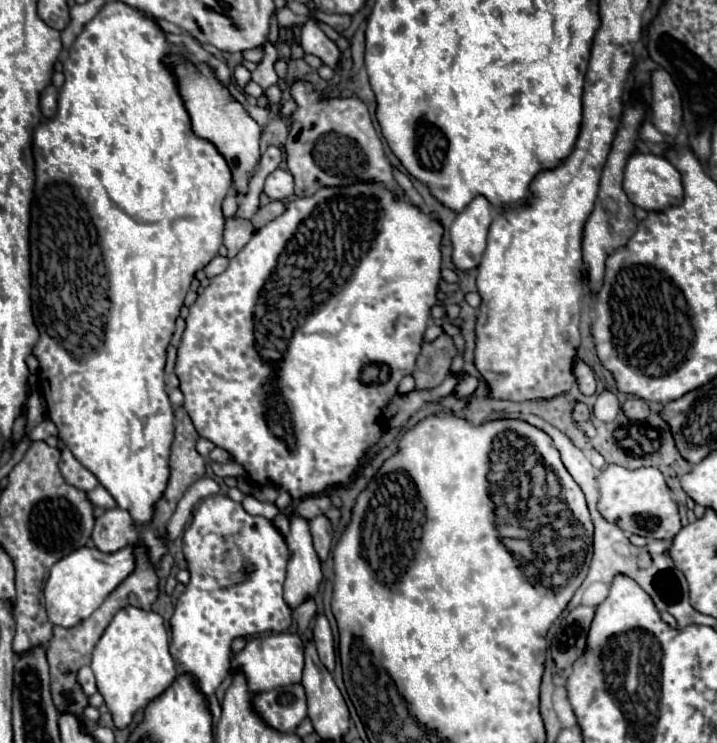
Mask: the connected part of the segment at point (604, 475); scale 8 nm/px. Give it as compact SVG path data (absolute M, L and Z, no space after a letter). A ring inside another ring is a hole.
M610 463L596 475L596 487L600 515L606 521L618 525L622 531L650 539L672 539L682 527L678 507L672 501L670 489L658 469L624 469L620 465Z

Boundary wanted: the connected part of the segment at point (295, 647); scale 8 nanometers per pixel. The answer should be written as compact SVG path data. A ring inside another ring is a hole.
M307 599L295 611L294 615L298 620L299 631L297 633L270 633L252 637L246 643L246 647L232 655L232 671L242 669L248 677L248 687L252 693L270 691L282 685L292 685L302 681L302 669L304 669L304 643L302 635L307 630L309 623L316 616L316 603L314 599Z

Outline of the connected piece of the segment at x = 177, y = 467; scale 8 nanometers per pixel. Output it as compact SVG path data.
M178 407L176 413L174 413L174 427L176 427L176 433L174 433L174 443L172 443L172 453L170 453L170 481L168 481L168 487L166 487L166 493L162 495L162 499L156 503L156 511L154 511L154 519L150 523L152 529L156 531L164 531L168 519L172 517L174 509L176 509L176 503L180 501L180 497L184 495L184 491L198 479L204 477L204 471L206 471L206 461L204 457L196 451L196 441L198 441L198 433L188 417L188 413Z

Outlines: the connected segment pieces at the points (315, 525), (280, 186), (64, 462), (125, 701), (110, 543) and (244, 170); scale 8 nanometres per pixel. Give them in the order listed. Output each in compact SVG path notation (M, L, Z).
M318 515L310 519L310 533L314 539L314 549L318 557L324 561L330 553L330 543L332 543L332 523L328 521L326 515Z
M276 169L274 173L266 177L264 193L270 199L278 199L278 201L292 199L294 197L294 177L284 169Z
M68 449L62 451L60 473L68 481L68 485L72 485L72 487L76 487L80 491L90 491L90 489L94 489L98 485L98 479L86 467L82 467Z
M130 605L120 609L106 627L104 635L94 647L90 667L116 727L128 727L134 713L158 697L176 679L178 673L168 645L170 637L168 629L164 627L164 619L154 611L144 611Z
M118 507L104 511L96 519L96 525L92 531L94 547L100 549L102 553L114 553L114 551L134 543L136 537L138 537L138 531L130 519L130 513L118 509Z
M170 55L166 63L174 69L180 95L184 97L186 109L192 117L192 129L198 137L212 141L218 151L224 155L232 169L232 179L234 179L234 189L246 193L248 191L248 181L258 165L260 159L260 127L254 123L254 119L246 113L246 109L230 95L226 87L222 87L216 77L208 71L206 65L196 65L182 55Z

